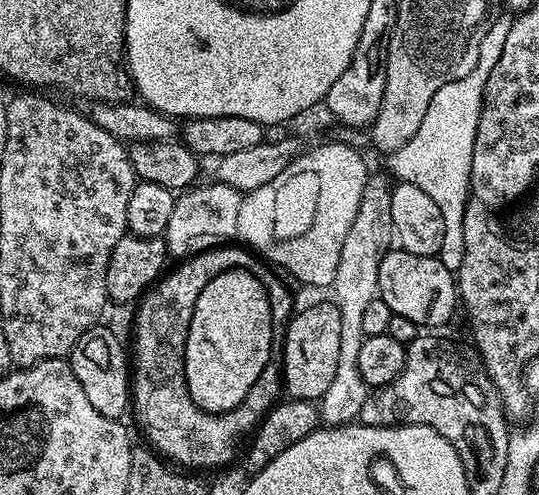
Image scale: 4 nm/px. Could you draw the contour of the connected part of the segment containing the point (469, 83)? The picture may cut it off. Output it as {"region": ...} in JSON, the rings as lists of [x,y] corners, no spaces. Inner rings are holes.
{"region":[[[497,16],[486,31],[486,39],[482,39],[482,51],[474,71],[454,83],[446,83],[430,99],[430,107],[426,107],[426,115],[418,131],[414,131],[414,139],[410,139],[402,147],[398,147],[387,158],[392,168],[391,176],[406,183],[414,183],[438,203],[438,211],[442,211],[442,223],[446,223],[446,236],[442,239],[442,251],[438,254],[441,263],[453,271],[462,267],[464,258],[464,212],[468,202],[468,184],[472,170],[474,155],[474,139],[478,131],[478,119],[484,106],[484,88],[486,79],[490,79],[490,71],[502,56],[502,47],[506,47],[506,35],[510,35],[513,18]]]}

